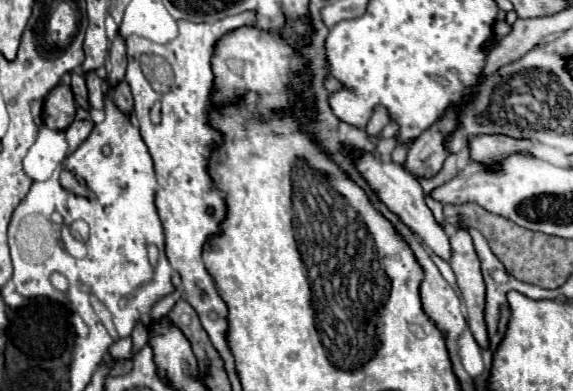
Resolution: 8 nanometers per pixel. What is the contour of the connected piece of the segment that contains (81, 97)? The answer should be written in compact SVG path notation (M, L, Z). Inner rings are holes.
M71 72L71 90L73 90L73 98L75 98L75 102L77 102L81 108L89 110L89 104L87 104L87 86L85 86L83 76Z

